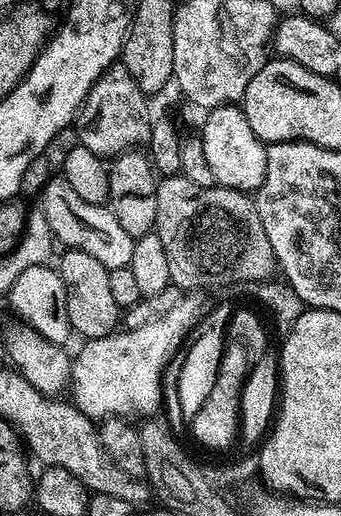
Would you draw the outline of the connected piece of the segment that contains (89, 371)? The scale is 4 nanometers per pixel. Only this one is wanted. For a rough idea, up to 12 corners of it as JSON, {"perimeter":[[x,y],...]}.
{"perimeter":[[177,301],[86,341],[70,385],[96,422],[158,413],[163,371],[201,316]]}

